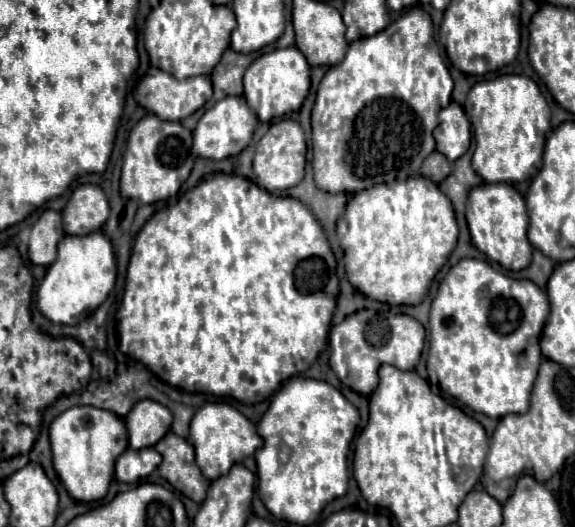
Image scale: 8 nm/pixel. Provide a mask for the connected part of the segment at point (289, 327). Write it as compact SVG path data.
M216 172L212 178L204 178L192 190L186 190L176 204L158 210L152 218L142 226L134 240L126 290L122 306L118 308L116 318L119 331L119 348L124 354L146 364L160 380L168 382L186 392L202 392L214 396L230 396L244 404L256 404L270 398L284 380L302 374L316 360L320 350L326 346L332 314L336 308L338 296L338 278L334 272L334 254L328 246L322 226L314 218L314 214L294 198L282 198L268 194L264 188L256 186L244 176Z

